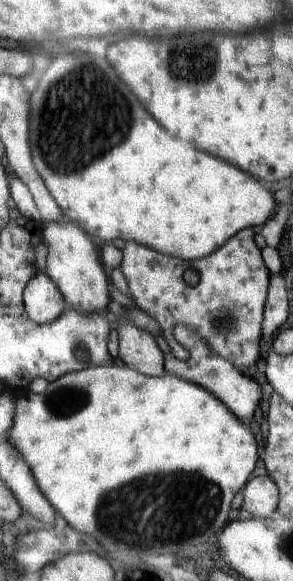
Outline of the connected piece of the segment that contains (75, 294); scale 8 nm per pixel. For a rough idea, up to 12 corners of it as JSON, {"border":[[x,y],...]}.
{"border":[[43,224],[47,275],[83,315],[109,304],[109,280],[79,224]]}

